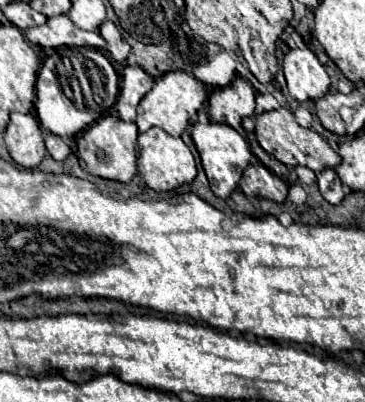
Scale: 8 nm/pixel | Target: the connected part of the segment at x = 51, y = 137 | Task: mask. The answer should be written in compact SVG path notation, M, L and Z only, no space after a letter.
M46 134L44 136L44 142L46 142L46 150L48 154L54 158L54 160L66 160L66 156L70 154L70 146L56 134Z

